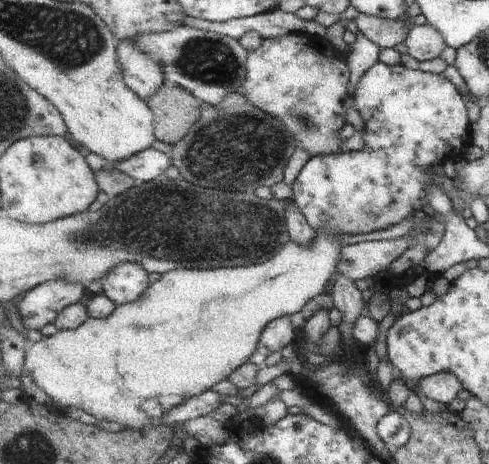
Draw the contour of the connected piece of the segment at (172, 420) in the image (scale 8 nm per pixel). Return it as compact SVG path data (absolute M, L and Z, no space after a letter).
M205 391L200 395L187 399L181 406L172 408L162 416L163 425L172 427L174 424L196 419L199 417L208 417L221 408L223 404L223 396L213 391Z

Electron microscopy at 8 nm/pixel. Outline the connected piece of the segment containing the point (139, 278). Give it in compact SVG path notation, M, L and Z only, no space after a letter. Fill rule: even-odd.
M121 263L113 267L105 278L100 280L104 294L117 306L126 305L141 299L149 285L149 273L135 263Z

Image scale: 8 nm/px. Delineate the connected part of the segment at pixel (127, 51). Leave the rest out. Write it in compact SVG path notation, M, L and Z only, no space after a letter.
M133 41L118 42L117 56L125 84L129 85L145 102L165 84L162 64L154 56L146 55Z

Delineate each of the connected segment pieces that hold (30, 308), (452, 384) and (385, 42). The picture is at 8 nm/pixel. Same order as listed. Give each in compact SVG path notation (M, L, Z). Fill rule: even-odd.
M63 279L43 283L29 291L18 304L23 326L28 330L41 330L45 324L54 324L60 312L81 302L87 293L81 283Z
M393 366L393 377L397 380L402 380L404 384L418 396L425 396L431 400L437 400L443 404L453 402L459 392L464 389L462 382L458 376L450 372L440 372L434 375L429 375L425 379L412 381L408 376L405 376L397 367Z
M414 1L407 7L407 12L403 18L384 19L359 13L354 22L359 28L359 32L383 49L395 48L401 42L405 42L410 35L410 30L421 20L421 17L421 8Z

